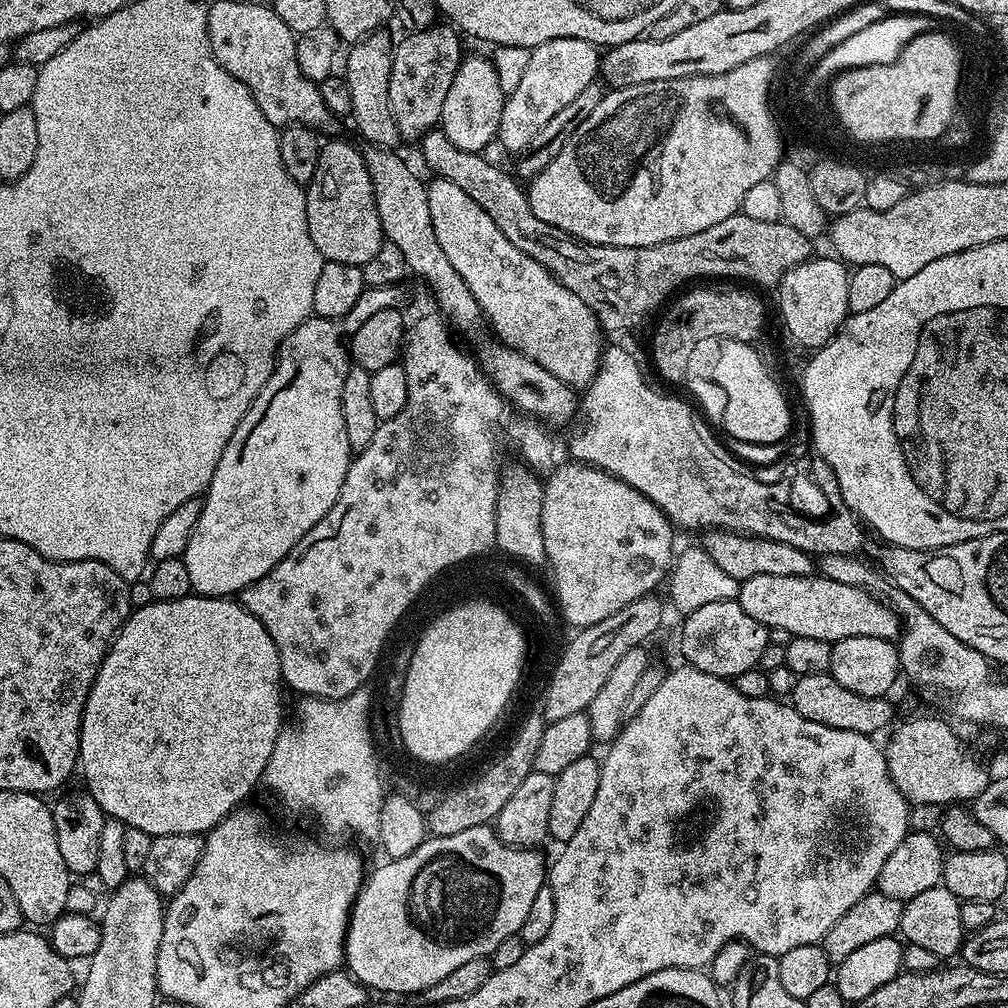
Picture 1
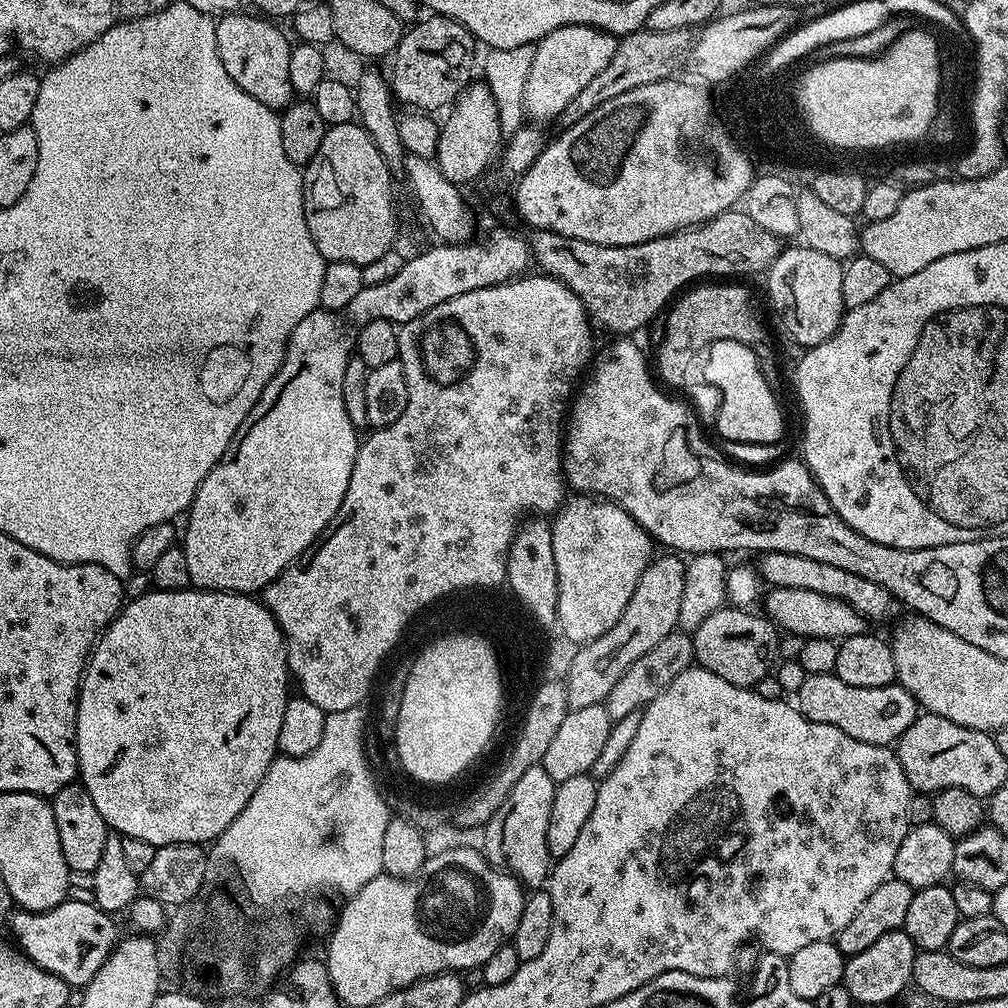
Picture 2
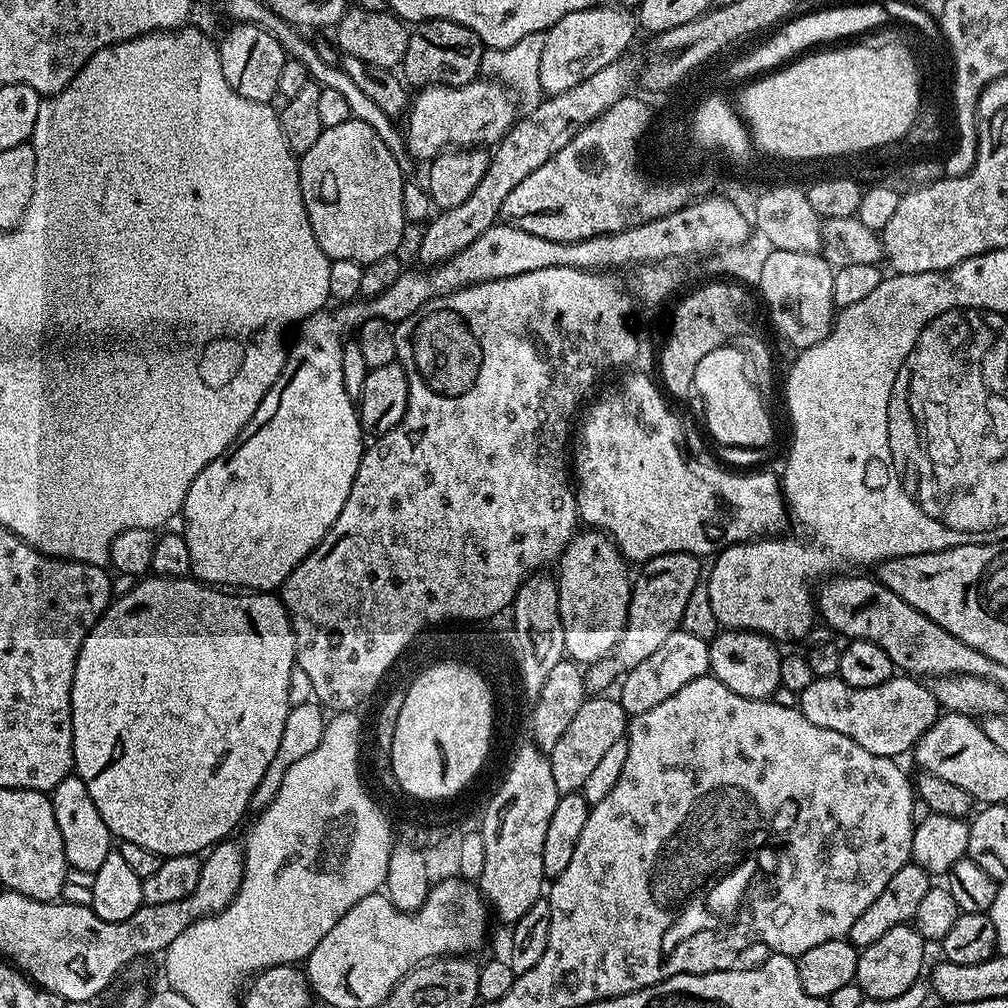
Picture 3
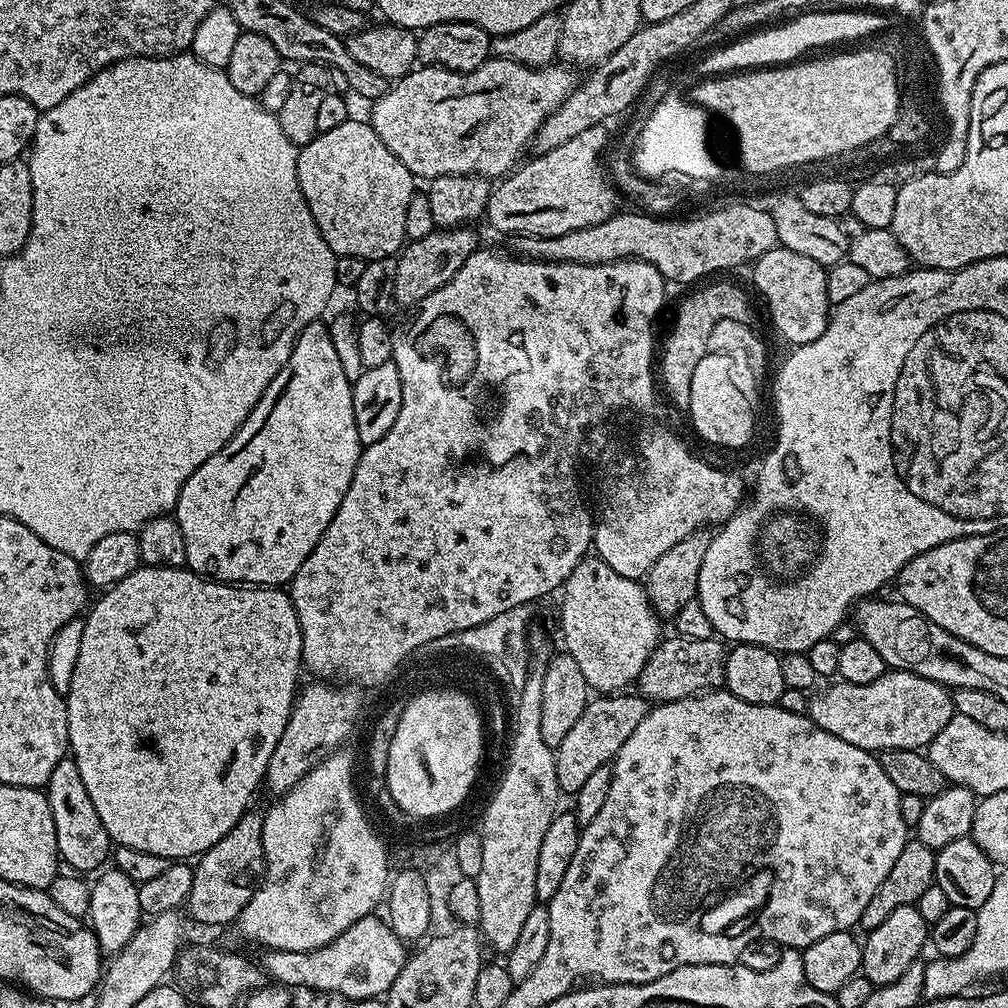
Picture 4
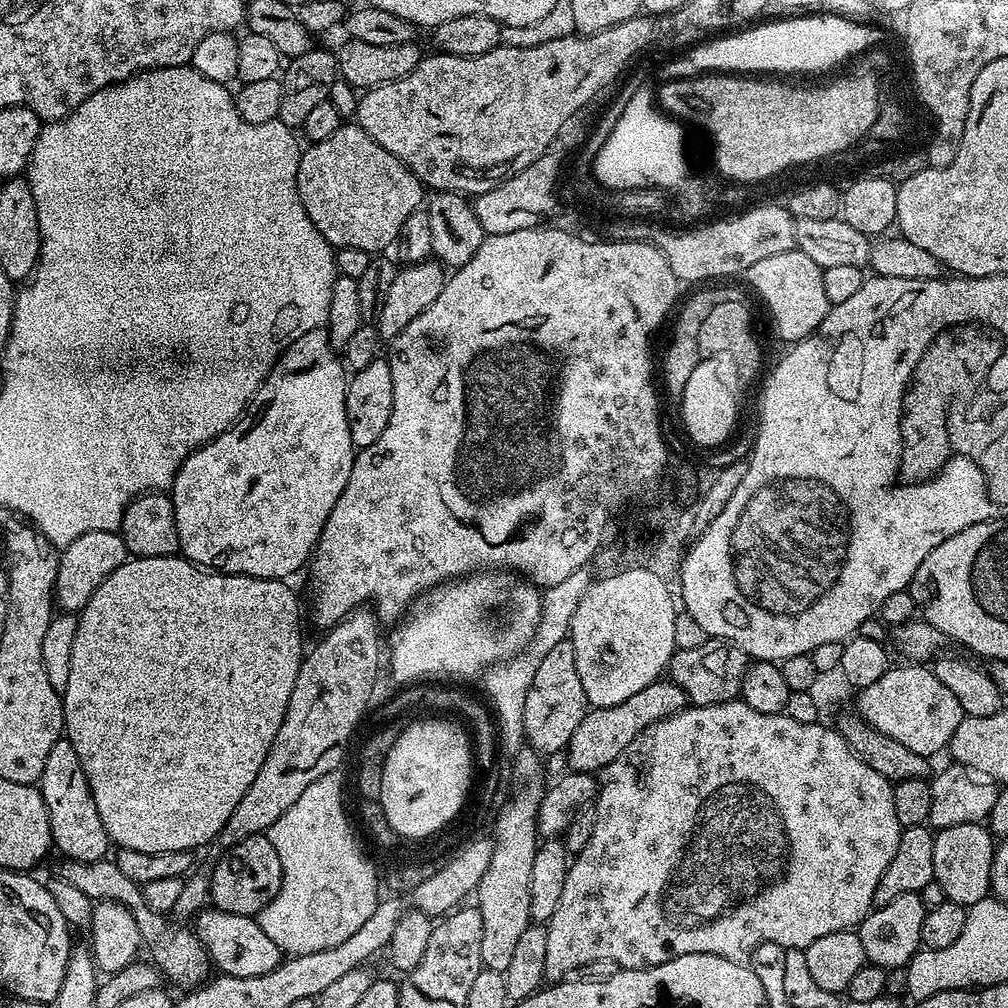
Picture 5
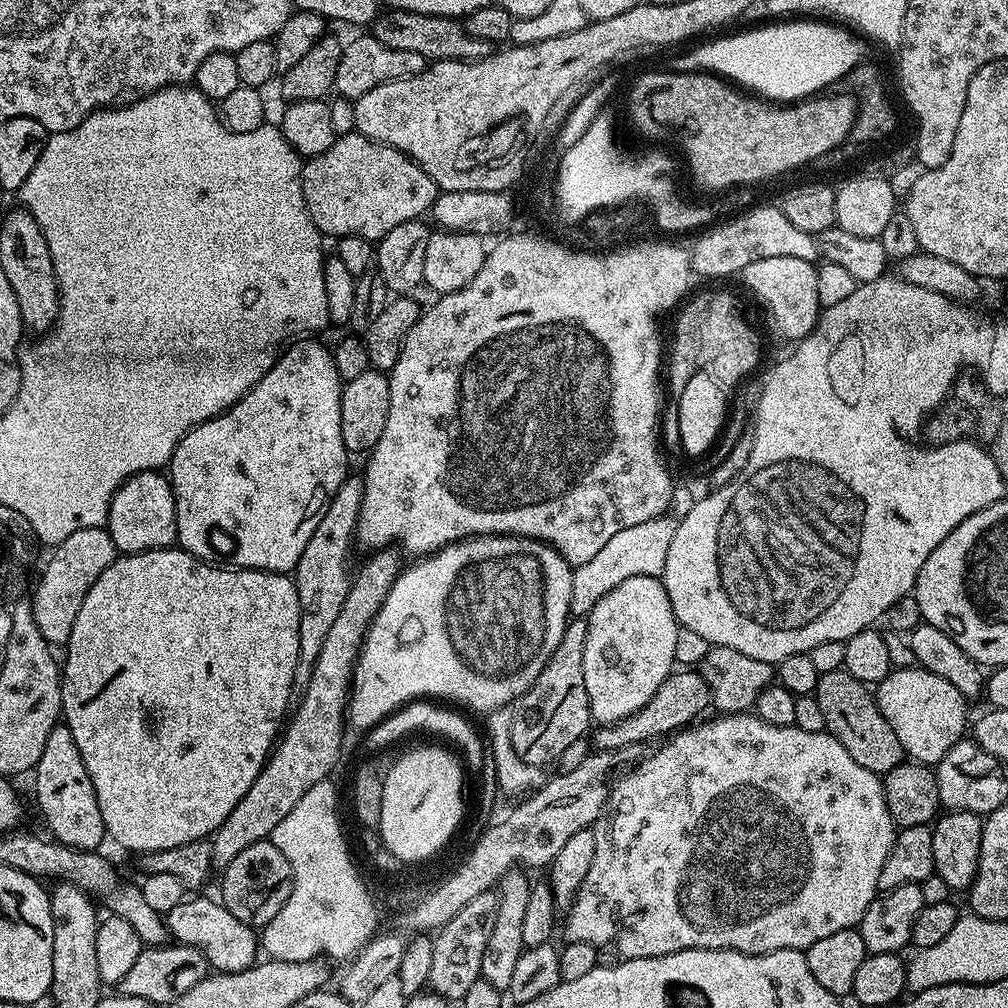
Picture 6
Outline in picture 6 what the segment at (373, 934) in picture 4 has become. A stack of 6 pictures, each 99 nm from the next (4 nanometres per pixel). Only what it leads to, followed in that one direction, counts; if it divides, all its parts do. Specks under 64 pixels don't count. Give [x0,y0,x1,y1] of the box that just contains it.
[166,896,257,972]

